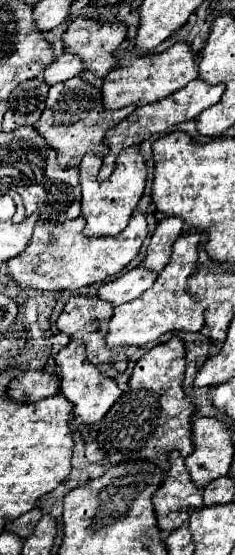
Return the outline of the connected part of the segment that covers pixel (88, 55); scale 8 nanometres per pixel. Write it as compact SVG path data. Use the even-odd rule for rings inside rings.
M89 18L71 20L63 32L65 52L77 54L85 70L91 70L97 78L105 78L113 68L118 68L113 60L113 50L125 40L127 28L121 22L115 24L97 24Z

